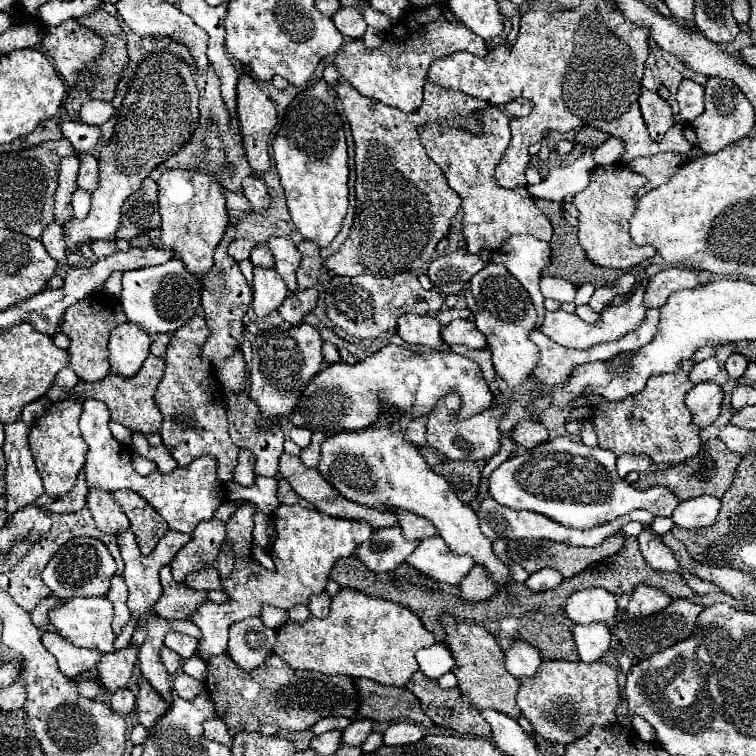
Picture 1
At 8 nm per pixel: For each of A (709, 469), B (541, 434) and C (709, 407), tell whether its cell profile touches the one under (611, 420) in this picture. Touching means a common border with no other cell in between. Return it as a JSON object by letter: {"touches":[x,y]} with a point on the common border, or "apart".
{"A":{"touches":[690,458]},"B":"apart","C":{"touches":[690,409]}}

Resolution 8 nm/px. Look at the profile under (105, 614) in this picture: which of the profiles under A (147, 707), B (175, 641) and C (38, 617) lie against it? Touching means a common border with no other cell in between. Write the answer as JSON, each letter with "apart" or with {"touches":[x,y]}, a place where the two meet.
{"A":"apart","B":"apart","C":{"touches":[48,612]}}

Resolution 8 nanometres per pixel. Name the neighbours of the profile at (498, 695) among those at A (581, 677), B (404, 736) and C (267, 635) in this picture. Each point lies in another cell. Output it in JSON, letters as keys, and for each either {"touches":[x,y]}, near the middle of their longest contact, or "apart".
{"A":{"touches":[515,698]},"B":"apart","C":"apart"}

